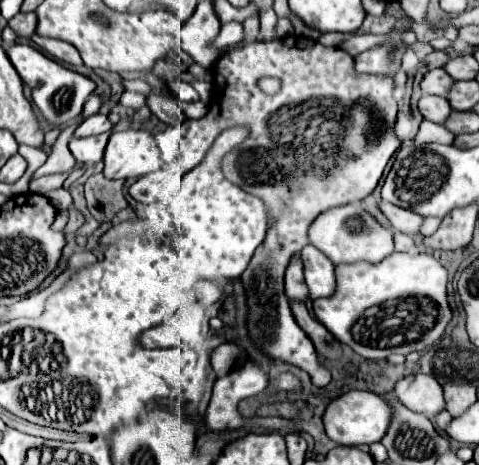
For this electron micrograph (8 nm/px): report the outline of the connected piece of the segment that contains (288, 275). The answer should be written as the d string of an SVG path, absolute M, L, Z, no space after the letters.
M299 252L291 258L285 270L285 294L293 300L307 300L307 284L303 278L303 260Z

